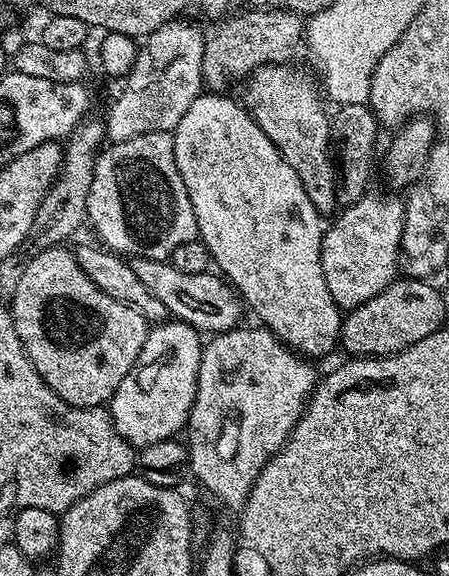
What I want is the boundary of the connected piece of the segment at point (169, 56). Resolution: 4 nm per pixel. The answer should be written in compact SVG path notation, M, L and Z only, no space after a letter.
M184 20L168 21L159 31L155 31L150 37L144 38L137 54L137 62L133 65L133 71L128 78L125 90L117 97L109 117L105 121L105 135L110 142L116 143L135 139L139 135L148 133L167 133L177 128L179 119L195 103L195 99L202 96L203 82L201 80L201 60L207 40L206 34L201 34L193 25L184 25Z

